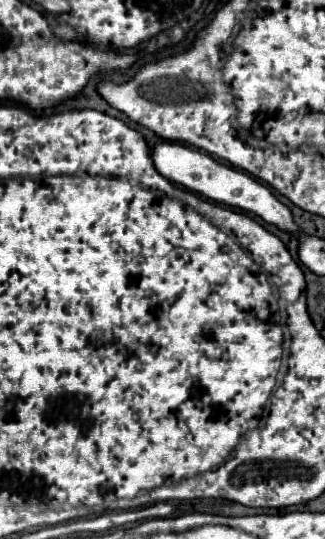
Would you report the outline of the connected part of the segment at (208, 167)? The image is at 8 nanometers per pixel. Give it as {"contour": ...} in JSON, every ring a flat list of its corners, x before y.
{"contour":[[178,143,156,145,154,151,152,151,152,159,154,159,154,165,156,165,158,173,164,175,166,179,170,179,172,183,180,183,180,185,184,185,192,191,198,191,212,201,218,201,218,203,224,203,224,205,230,205,230,207,238,207,242,211,254,211,266,223,272,223,280,229,286,229,286,231,292,231,292,233,300,235,300,231,296,231,296,225,292,223,290,209,286,205,282,205,266,185,258,183,250,175,240,173,236,169,230,169,226,165,220,165,220,163,212,161,210,155,204,155,200,151,188,149,188,147,178,145]]}

